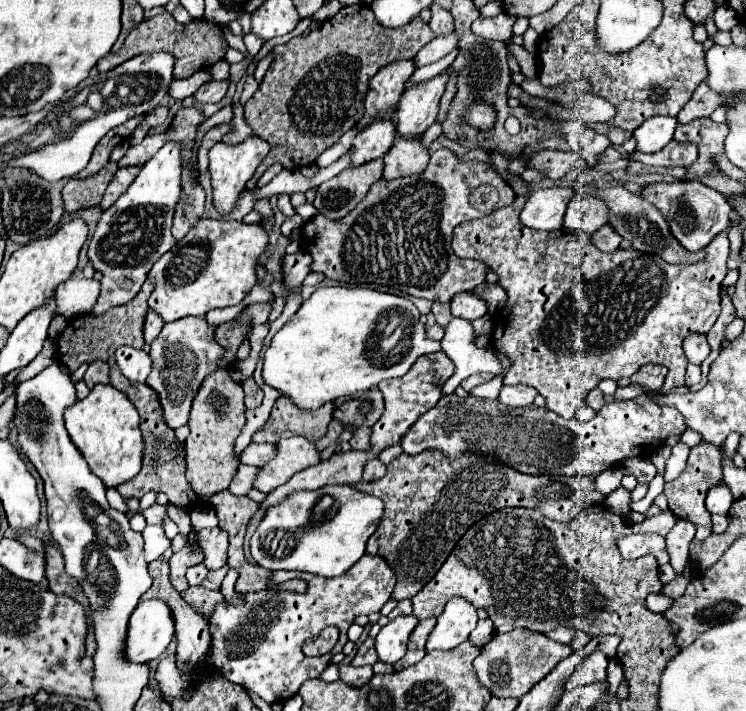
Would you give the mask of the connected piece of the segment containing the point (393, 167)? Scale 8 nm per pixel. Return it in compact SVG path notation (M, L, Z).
M395 138L391 150L383 158L385 180L417 176L427 168L429 152L423 148L421 140L399 140Z

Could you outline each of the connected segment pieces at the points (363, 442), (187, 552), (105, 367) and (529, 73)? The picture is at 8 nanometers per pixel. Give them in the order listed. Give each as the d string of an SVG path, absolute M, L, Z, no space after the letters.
M351 426L353 428L353 438L349 440L349 444L351 444L351 448L355 448L355 450L363 450L363 448L367 448L367 444L369 444L369 438L371 438L371 430L367 428L367 426Z
M185 544L179 552L175 552L169 560L170 580L175 586L177 592L185 592L189 588L187 580L185 580L185 572L187 568L201 564L203 562L203 552L201 550L193 550L189 544Z
M95 360L89 364L85 376L83 376L87 388L91 390L95 384L109 384L109 364L103 360Z
M511 44L511 48L513 48L513 54L515 54L519 68L521 68L521 74L523 74L525 78L537 78L538 62L536 56L525 52L525 50L523 50L521 46L517 46L517 44Z

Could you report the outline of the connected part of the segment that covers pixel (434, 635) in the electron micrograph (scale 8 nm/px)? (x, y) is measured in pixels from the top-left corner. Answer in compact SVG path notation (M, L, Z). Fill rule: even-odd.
M449 600L427 640L427 650L453 650L477 626L477 610L467 600Z

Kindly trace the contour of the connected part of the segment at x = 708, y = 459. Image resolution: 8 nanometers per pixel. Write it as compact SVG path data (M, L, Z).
M701 442L701 444L693 446L691 448L691 454L689 454L689 460L687 460L687 470L679 478L675 478L673 482L667 482L665 484L665 490L663 490L663 494L669 500L669 510L677 518L695 524L695 528L697 528L695 538L697 540L705 540L707 536L711 536L711 514L705 507L705 496L707 496L707 492L713 486L723 484L721 460L719 458L721 458L719 456L719 448L715 448L713 444Z

